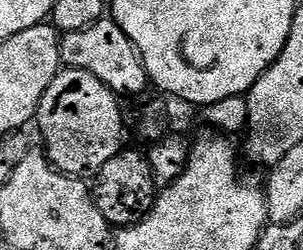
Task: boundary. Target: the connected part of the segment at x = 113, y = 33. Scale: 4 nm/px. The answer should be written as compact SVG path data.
M102 19L86 29L64 34L61 38L61 63L70 69L82 69L95 75L95 79L102 81L112 93L118 95L144 94L145 85L150 84L149 75L137 49L112 19Z

